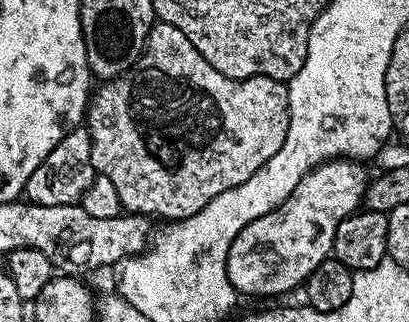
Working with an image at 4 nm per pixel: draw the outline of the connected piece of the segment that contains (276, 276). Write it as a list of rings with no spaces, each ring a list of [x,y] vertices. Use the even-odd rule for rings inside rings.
[[[332,160],[315,167],[293,188],[289,200],[285,200],[273,212],[253,220],[241,228],[237,240],[233,242],[227,257],[227,278],[240,294],[252,294],[255,298],[271,298],[274,294],[287,294],[304,285],[310,274],[326,258],[332,257],[337,224],[354,214],[363,205],[363,197],[369,183],[369,176],[362,161]]]

